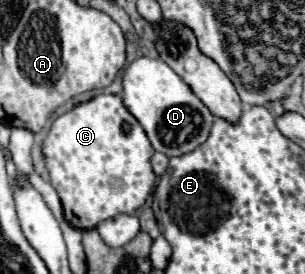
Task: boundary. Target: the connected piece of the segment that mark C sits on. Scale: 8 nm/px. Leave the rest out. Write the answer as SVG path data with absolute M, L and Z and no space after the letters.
M100 93L94 99L84 101L72 111L60 115L44 141L44 155L50 173L50 183L58 191L64 207L64 219L80 231L94 229L100 221L110 219L118 213L132 215L138 207L144 205L156 183L156 175L150 165L154 149L142 125L136 121L136 117L132 117L132 113L128 113L120 95Z

